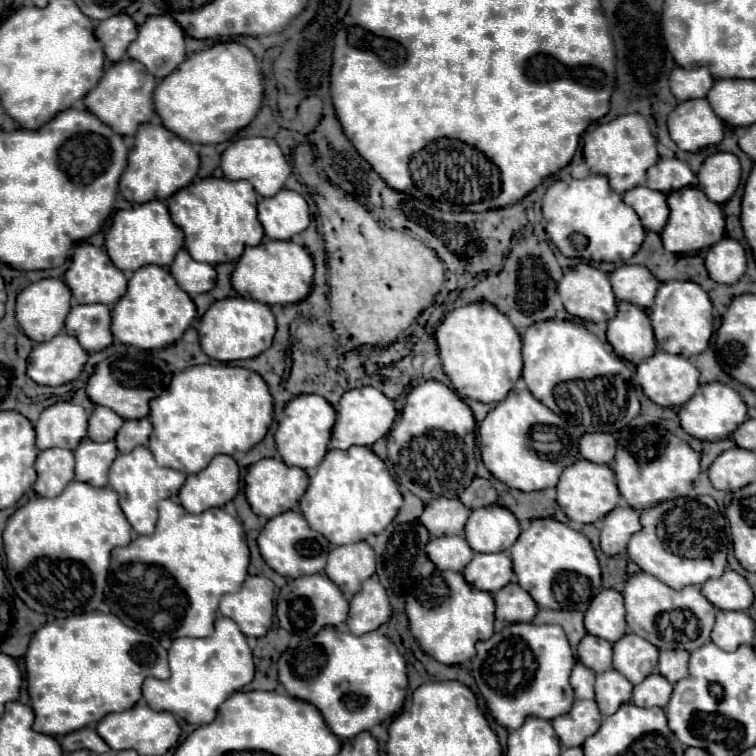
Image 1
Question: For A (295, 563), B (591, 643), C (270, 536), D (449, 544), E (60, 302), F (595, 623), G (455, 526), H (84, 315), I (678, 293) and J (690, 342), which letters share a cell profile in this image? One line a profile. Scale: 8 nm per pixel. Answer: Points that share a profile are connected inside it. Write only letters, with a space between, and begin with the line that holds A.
A C
B
D
E
F
G
H
I J

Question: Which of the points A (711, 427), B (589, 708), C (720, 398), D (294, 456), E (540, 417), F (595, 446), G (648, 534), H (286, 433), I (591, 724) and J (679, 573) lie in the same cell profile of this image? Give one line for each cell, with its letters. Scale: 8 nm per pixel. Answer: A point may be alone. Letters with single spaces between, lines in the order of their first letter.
A C
B I
D H
E
F
G J

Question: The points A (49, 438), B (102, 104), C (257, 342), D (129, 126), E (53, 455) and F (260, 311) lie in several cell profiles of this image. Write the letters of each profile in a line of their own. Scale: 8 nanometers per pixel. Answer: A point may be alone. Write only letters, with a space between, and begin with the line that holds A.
A
B D
C F
E

